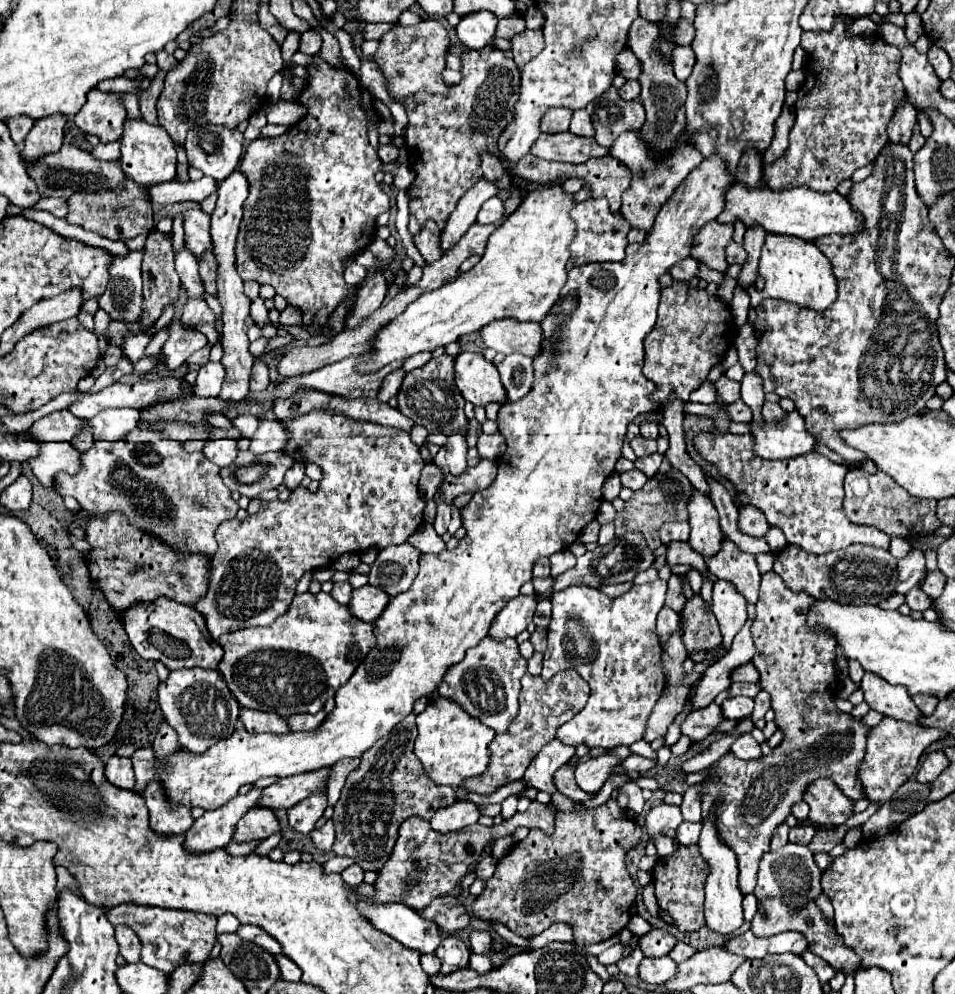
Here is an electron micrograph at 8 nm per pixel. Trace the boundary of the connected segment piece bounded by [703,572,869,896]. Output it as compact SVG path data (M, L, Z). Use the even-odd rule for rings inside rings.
M775 572L763 574L759 602L755 604L757 616L751 626L751 636L755 642L753 666L759 670L761 686L771 694L771 708L775 710L775 722L783 730L785 738L781 746L773 750L773 754L749 762L739 760L731 752L727 752L719 762L713 764L711 782L703 788L703 816L709 814L713 800L717 796L725 798L723 804L717 808L717 830L719 838L737 854L739 890L743 896L755 890L759 860L763 858L765 852L769 852L771 834L791 814L791 806L803 800L803 790L809 786L809 782L813 782L815 778L829 776L851 800L863 798L863 788L857 780L857 768L865 756L865 742L869 728L863 726L861 720L853 720L849 714L835 710L833 686L838 681L835 672L837 642L833 640L828 630L809 628L805 624L809 604L813 604L813 598L803 592L791 592L785 586L785 582L779 578L779 574Z

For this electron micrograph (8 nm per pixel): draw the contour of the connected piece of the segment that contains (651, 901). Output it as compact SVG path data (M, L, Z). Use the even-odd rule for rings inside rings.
M649 884L649 886L645 886L645 888L643 888L643 902L645 902L645 906L647 906L649 914L651 914L653 918L659 918L659 916L657 916L657 910L659 910L659 906L657 906L657 898L655 898L653 884Z

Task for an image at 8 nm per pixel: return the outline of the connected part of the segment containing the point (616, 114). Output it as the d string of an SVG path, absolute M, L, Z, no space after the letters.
M611 86L607 94L595 98L595 102L587 104L587 112L591 116L595 128L595 140L603 148L611 148L615 138L629 130L639 130L645 124L645 110L639 100L623 100L617 94L617 88Z

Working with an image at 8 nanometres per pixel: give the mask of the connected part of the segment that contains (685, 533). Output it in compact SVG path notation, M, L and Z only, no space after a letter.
M669 522L669 524L661 526L659 536L661 536L663 544L669 544L673 540L687 542L689 540L689 522Z

